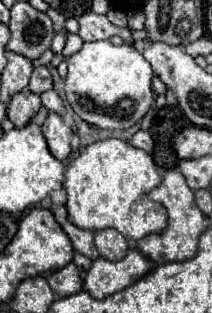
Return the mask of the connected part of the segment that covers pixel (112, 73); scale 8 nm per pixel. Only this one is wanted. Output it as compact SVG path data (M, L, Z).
M110 40L84 42L84 48L68 58L64 94L72 110L88 124L104 130L128 130L138 124L154 104L152 66L130 44L114 46Z

